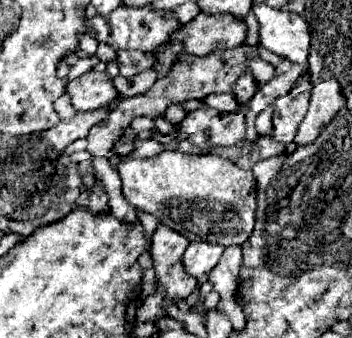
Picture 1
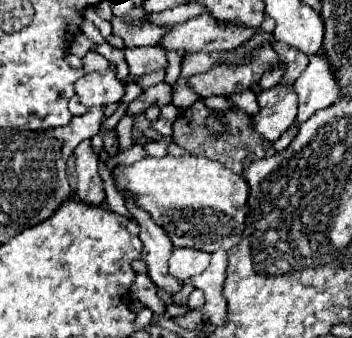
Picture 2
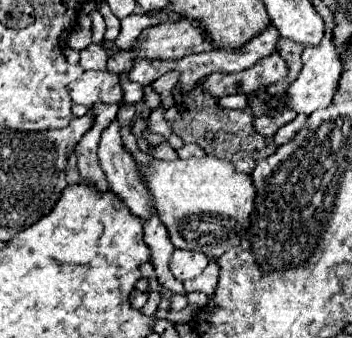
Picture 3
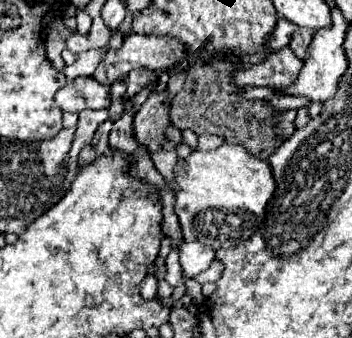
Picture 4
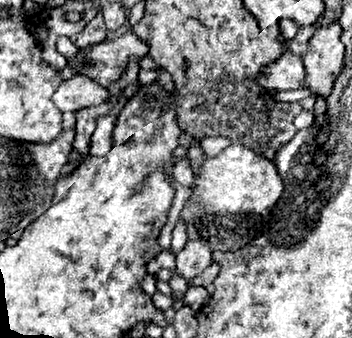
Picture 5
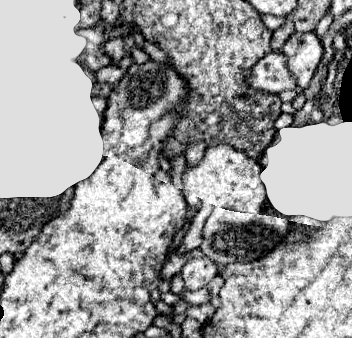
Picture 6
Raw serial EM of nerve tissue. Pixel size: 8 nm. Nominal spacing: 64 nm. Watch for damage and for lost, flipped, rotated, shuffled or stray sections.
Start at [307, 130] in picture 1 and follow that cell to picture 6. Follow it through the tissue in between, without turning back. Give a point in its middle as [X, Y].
[304, 51]

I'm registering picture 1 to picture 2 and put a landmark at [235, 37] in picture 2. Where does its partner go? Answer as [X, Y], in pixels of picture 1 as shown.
[223, 40]

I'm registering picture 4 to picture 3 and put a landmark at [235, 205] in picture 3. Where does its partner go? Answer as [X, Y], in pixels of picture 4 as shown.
[244, 197]

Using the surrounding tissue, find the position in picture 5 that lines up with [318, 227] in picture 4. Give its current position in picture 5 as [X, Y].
[318, 229]

